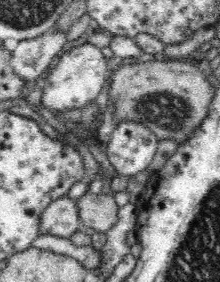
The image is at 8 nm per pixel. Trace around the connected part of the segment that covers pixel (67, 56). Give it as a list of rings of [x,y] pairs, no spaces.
[[[85,43],[81,47],[75,47],[67,53],[63,53],[59,57],[59,63],[55,65],[55,69],[49,69],[49,75],[45,77],[45,83],[43,83],[43,105],[45,109],[49,109],[53,115],[59,111],[59,109],[65,109],[65,107],[81,107],[85,105],[87,101],[93,101],[99,97],[103,85],[107,83],[107,51],[105,49],[99,49],[91,43]]]

